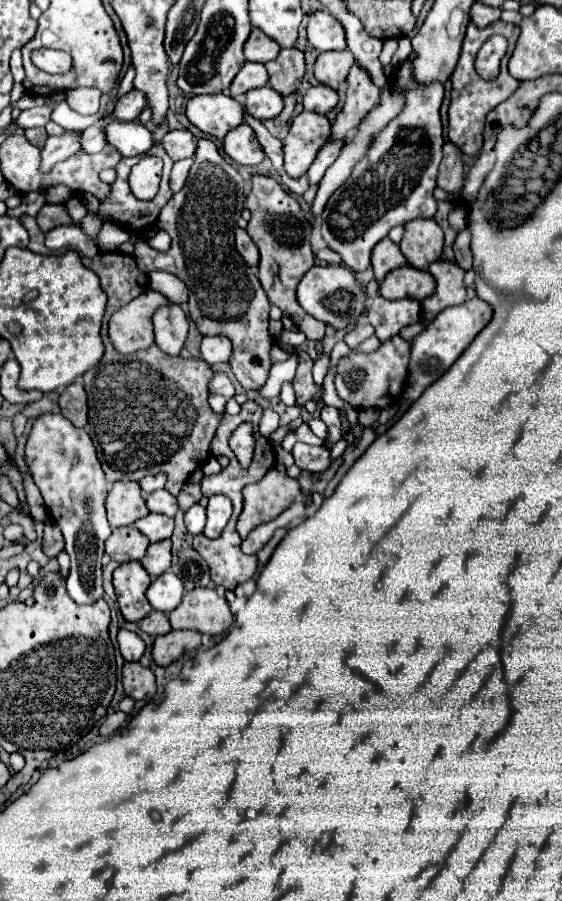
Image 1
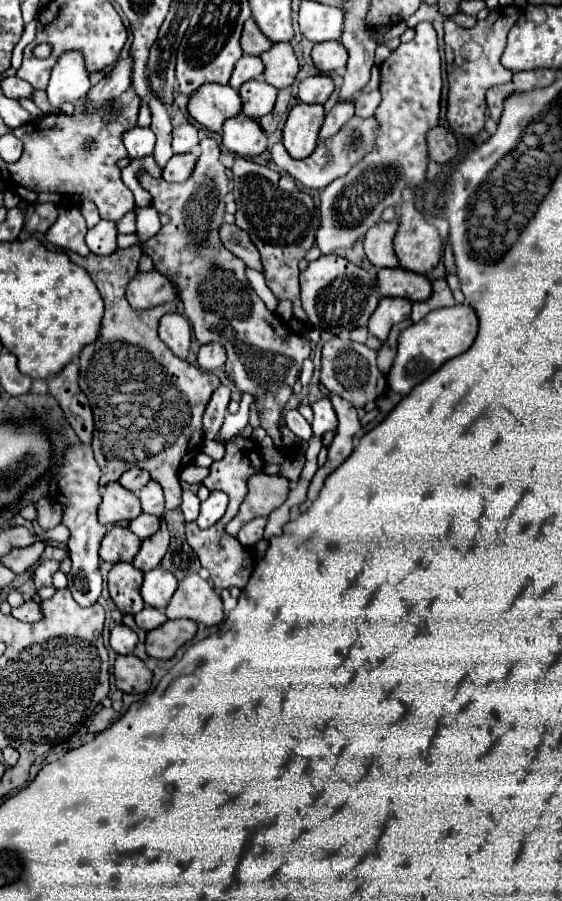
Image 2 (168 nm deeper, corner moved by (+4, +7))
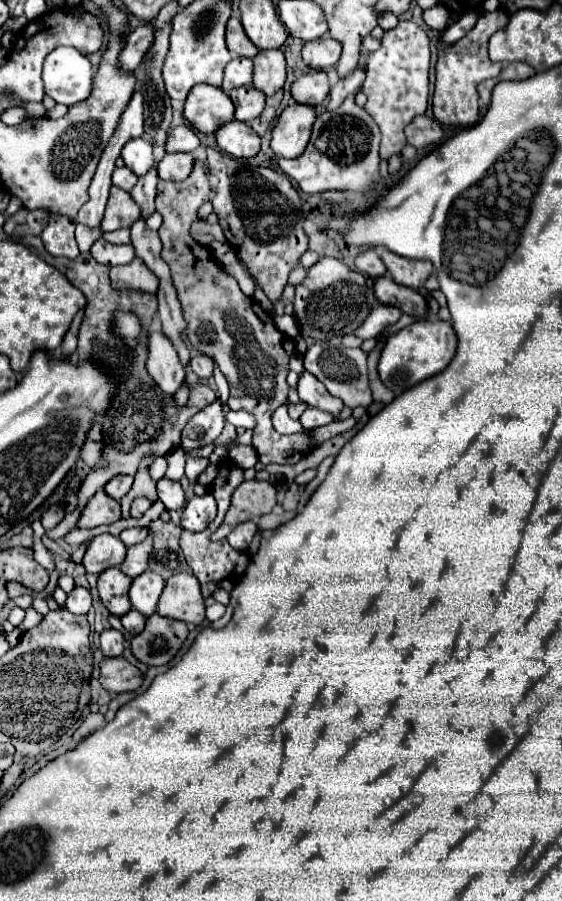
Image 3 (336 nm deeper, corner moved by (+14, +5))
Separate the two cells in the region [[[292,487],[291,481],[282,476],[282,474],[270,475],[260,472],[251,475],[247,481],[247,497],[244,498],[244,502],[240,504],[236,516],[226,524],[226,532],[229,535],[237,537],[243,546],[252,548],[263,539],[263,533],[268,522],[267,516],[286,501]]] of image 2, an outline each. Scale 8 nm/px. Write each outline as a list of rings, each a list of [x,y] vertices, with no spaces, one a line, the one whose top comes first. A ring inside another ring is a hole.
[[[260,472],[251,475],[247,481],[248,494],[236,516],[226,524],[226,532],[238,536],[240,528],[255,517],[268,516],[282,505],[292,488],[291,481],[282,476]]]
[[[267,516],[255,517],[252,521],[248,521],[238,533],[238,541],[243,546],[252,548],[256,543],[263,539],[266,524],[268,522]]]

